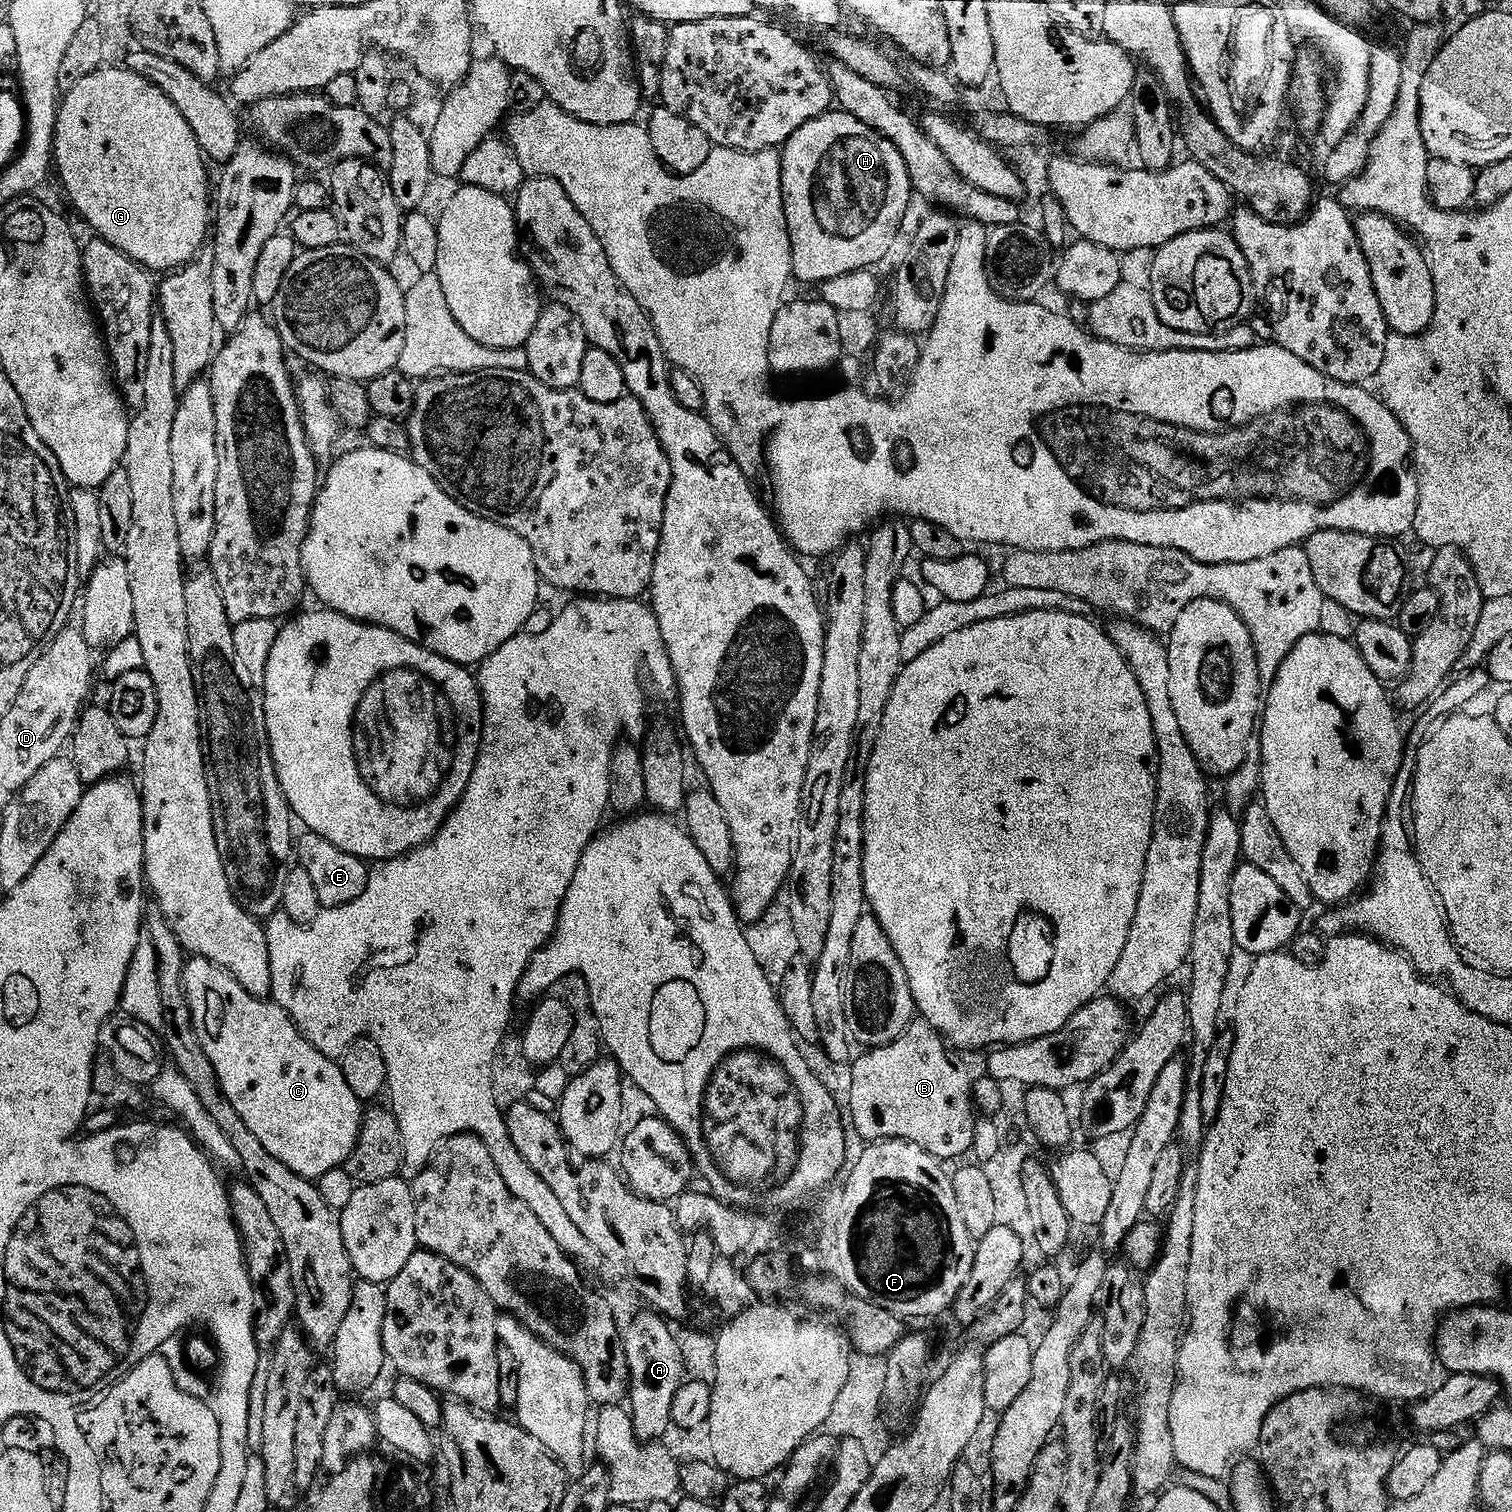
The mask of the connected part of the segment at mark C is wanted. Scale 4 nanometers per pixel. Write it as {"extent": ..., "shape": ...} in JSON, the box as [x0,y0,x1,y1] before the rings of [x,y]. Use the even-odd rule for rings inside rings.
{"extent":[184,958,366,1182],"shape":[[[192,958],[185,963],[184,988],[188,991],[188,1004],[192,1009],[192,1020],[198,1025],[200,1041],[210,1058],[210,1062],[214,1062],[214,1070],[222,1082],[222,1090],[226,1090],[226,1098],[230,1098],[230,1102],[234,1102],[234,1110],[238,1110],[238,1118],[242,1118],[242,1122],[246,1122],[246,1126],[250,1126],[250,1131],[257,1136],[258,1142],[262,1142],[262,1146],[266,1146],[266,1150],[270,1150],[270,1154],[274,1154],[274,1158],[278,1158],[278,1162],[290,1166],[290,1170],[294,1170],[294,1174],[304,1176],[307,1180],[313,1182],[319,1181],[320,1176],[330,1170],[345,1167],[360,1138],[366,1108],[358,1098],[358,1094],[354,1094],[354,1090],[350,1088],[350,1082],[346,1082],[343,1067],[333,1057],[319,1052],[301,1034],[300,1029],[297,1028],[294,1021],[288,1016],[288,1011],[281,1004],[275,1003],[268,998],[250,994],[242,987],[240,981],[230,975],[226,969],[220,968],[208,960]]]}

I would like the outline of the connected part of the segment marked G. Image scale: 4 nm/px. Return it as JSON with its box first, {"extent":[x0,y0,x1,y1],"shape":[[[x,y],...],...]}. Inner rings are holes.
{"extent":[54,66,214,274],"shape":[[[120,66],[120,68],[102,67],[94,74],[75,81],[69,88],[72,89],[69,92],[67,89],[63,93],[56,119],[54,168],[58,176],[60,172],[60,180],[64,183],[64,188],[68,191],[73,206],[80,211],[81,218],[96,231],[93,233],[99,239],[110,242],[110,246],[122,250],[122,254],[126,254],[135,264],[139,264],[145,270],[167,274],[192,263],[201,249],[205,247],[204,239],[207,236],[209,239],[210,229],[214,224],[214,188],[211,183],[208,185],[207,166],[209,167],[209,165],[206,163],[204,152],[198,146],[198,138],[194,136],[194,130],[190,130],[190,122],[186,122],[186,118],[182,118],[182,110],[178,110],[178,106],[174,106],[174,102],[170,102],[168,95],[162,90],[158,90],[158,86],[146,82],[146,78],[134,74],[126,66]]]}

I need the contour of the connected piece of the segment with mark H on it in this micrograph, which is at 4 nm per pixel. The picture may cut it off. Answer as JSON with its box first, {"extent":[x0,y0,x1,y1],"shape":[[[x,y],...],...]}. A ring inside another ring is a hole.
{"extent":[782,110,914,286],"shape":[[[829,110],[806,122],[782,148],[784,213],[792,247],[792,275],[804,284],[819,286],[842,274],[875,269],[892,252],[908,203],[914,200],[912,183],[902,154],[884,136],[858,122],[849,112]]]}

